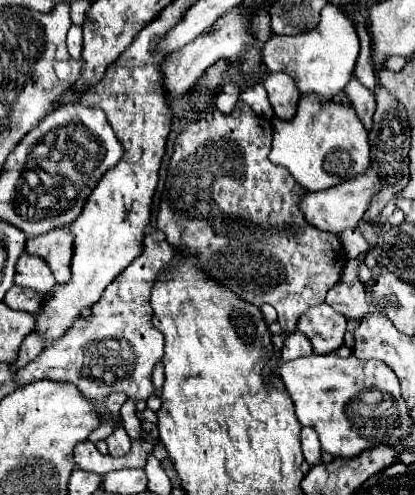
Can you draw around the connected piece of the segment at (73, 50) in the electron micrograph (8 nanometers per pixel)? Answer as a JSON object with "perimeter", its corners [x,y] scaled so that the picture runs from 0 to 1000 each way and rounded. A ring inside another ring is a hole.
{"perimeter":[[[173,53],[164,61],[164,105],[178,121],[198,117],[198,53]]]}

